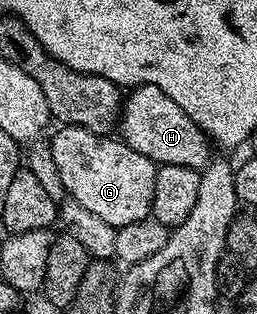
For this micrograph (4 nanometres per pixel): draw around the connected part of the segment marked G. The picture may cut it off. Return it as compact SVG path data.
M63 126L58 129L60 132L55 137L50 137L49 143L53 150L53 162L57 162L57 171L61 173L61 182L65 186L68 197L77 202L81 202L81 206L85 206L85 210L97 214L97 218L101 218L105 222L109 222L117 230L129 226L133 222L141 222L151 216L151 203L153 202L153 182L155 180L156 164L149 158L145 158L137 150L133 150L129 145L123 143L122 139L112 138L111 136L98 136L84 128L73 128L70 126Z

